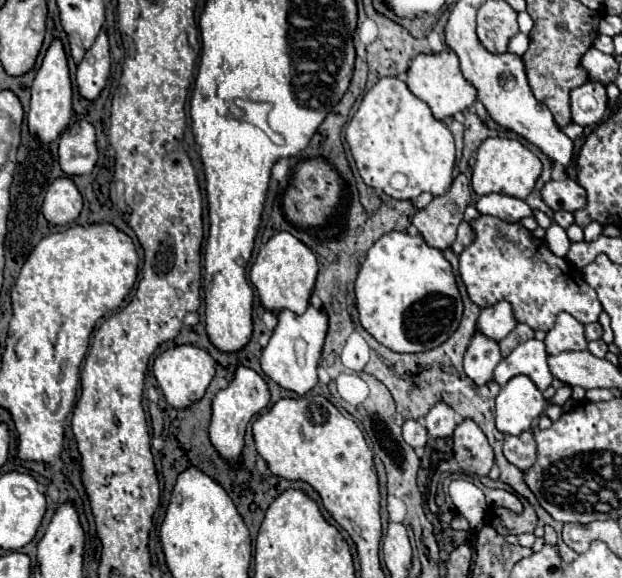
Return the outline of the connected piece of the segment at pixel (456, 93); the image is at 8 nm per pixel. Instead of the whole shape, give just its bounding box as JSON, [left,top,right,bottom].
[406,49,476,121]

